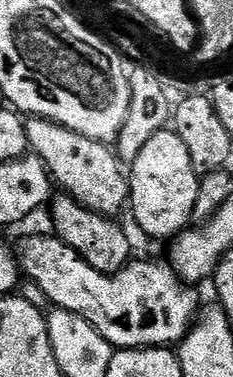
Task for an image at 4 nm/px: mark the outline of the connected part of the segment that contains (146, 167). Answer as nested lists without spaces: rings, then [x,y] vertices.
[[[171,128],[159,129],[154,139],[130,163],[128,199],[136,225],[148,237],[177,237],[193,224],[194,203],[198,203],[200,177],[182,139]]]

